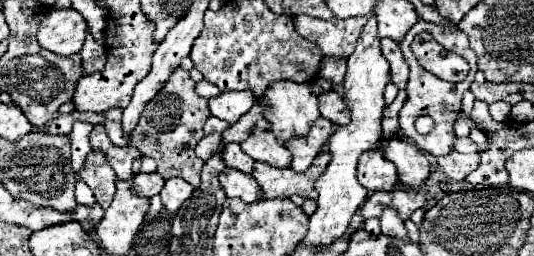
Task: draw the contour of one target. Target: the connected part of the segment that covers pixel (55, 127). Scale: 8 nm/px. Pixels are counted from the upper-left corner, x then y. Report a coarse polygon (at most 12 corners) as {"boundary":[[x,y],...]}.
{"boundary":[[72,111],[44,127],[48,133],[70,133],[76,121],[88,121],[90,113]]}

